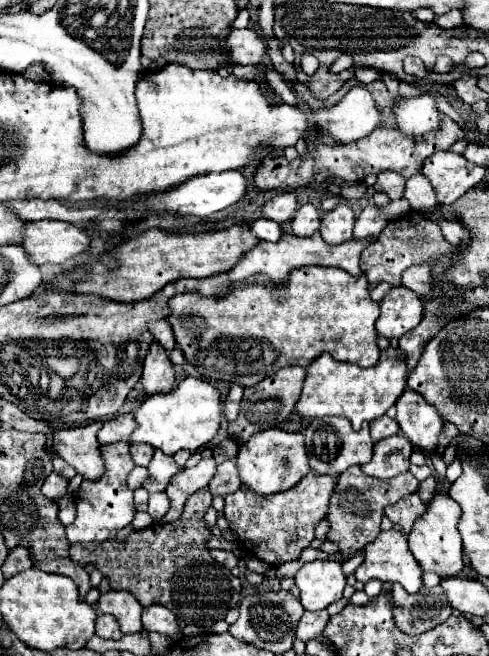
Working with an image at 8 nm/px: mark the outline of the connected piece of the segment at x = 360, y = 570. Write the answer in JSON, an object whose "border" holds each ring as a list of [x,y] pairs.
{"border":[[[392,528],[388,532],[380,532],[378,538],[362,550],[362,554],[364,554],[364,562],[354,572],[358,582],[362,582],[362,584],[366,584],[370,580],[380,580],[384,584],[400,582],[404,586],[404,590],[410,594],[414,594],[422,588],[422,570],[420,570],[418,562],[412,558],[408,542],[402,538],[402,534],[398,530]]]}

